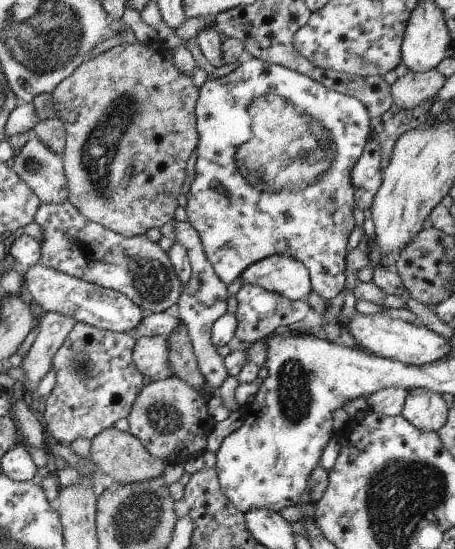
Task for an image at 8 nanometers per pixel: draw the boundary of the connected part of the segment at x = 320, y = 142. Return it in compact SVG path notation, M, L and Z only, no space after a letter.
M248 56L246 61L227 76L218 79L206 80L198 95L197 103L197 129L200 133L197 148L197 161L195 164L195 178L186 195L185 207L188 221L202 238L202 245L206 256L214 266L214 272L229 286L232 281L239 278L250 265L268 257L284 255L298 259L310 272L312 289L323 298L332 299L341 293L345 283L345 255L347 255L347 239L355 227L353 221L353 169L362 157L365 141L369 137L369 113L361 101L355 97L325 89L319 81L308 75L293 71L292 69L270 64Z

